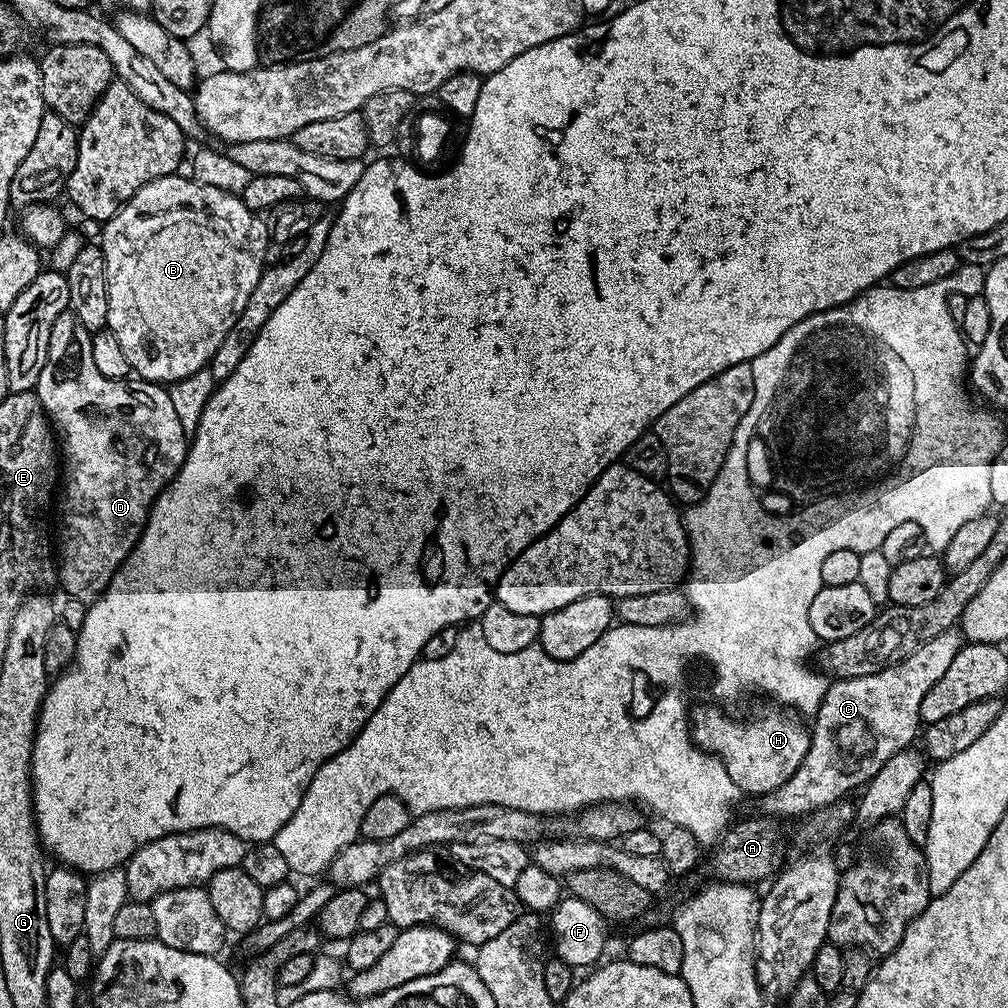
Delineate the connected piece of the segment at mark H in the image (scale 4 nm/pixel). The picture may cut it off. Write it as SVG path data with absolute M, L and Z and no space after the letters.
M772 706L769 712L739 724L724 716L720 708L700 708L691 713L690 731L692 741L702 751L720 757L726 766L726 774L730 774L730 782L734 782L741 793L748 795L749 792L753 798L759 798L768 792L776 792L792 777L794 770L802 766L802 758L806 758L810 734L805 725L803 728L795 718L795 715Z

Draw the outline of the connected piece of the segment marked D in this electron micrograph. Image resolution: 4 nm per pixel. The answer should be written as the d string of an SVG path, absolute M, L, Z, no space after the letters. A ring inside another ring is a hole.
M66 311L59 316L50 330L50 346L46 366L42 366L42 374L38 374L38 382L35 386L35 394L41 400L41 406L48 417L55 435L58 437L59 447L62 449L62 488L64 484L64 505L60 508L60 520L64 523L64 529L58 536L58 584L64 587L63 591L69 596L81 598L96 598L104 591L104 587L112 581L112 576L120 568L120 563L132 552L132 547L140 541L144 527L148 521L148 515L152 504L160 497L160 493L167 488L169 482L178 474L182 462L188 453L189 437L182 430L182 422L178 422L178 414L174 410L174 402L170 402L168 388L151 382L135 382L128 384L127 379L111 380L102 375L98 366L94 366L94 354L92 353L92 333L78 322L78 318Z

